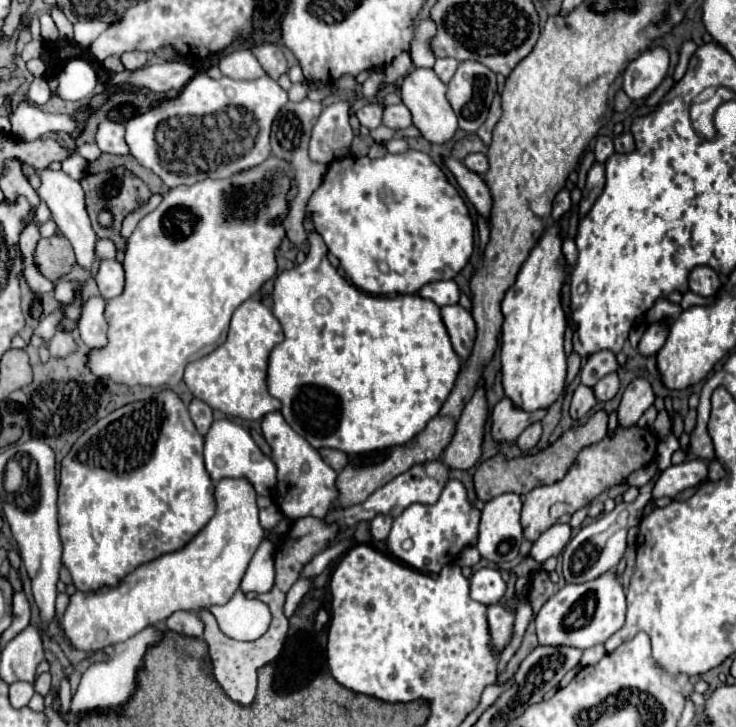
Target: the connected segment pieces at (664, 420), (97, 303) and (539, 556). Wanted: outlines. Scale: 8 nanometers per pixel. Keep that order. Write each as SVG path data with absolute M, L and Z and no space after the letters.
M660 411L660 413L658 413L658 417L656 417L652 429L656 431L658 437L666 437L666 435L670 433L672 425L670 425L670 419L668 419L668 413L666 413L666 411Z
M94 297L82 305L82 317L78 321L80 337L90 349L100 349L108 343L108 321L104 317L106 301Z
M552 525L532 545L529 556L543 563L552 555L558 555L566 547L568 541L570 541L570 525Z

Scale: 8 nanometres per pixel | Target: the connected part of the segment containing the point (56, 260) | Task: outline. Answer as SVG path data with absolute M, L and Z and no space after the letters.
M62 235L40 239L36 247L36 263L40 267L40 273L50 281L68 275L76 263L70 241Z

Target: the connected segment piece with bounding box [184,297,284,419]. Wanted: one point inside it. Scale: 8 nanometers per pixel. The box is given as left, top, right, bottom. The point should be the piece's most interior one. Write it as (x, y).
(232, 379)

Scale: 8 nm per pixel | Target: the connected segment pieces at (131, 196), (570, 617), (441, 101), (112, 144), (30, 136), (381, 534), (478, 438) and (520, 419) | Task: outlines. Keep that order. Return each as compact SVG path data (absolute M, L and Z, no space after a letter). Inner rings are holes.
M116 167L112 171L104 171L104 173L98 173L98 175L86 175L82 181L82 187L84 187L84 193L86 193L86 209L88 209L88 215L92 219L92 227L96 231L98 237L102 239L110 239L114 241L116 249L118 251L124 251L126 249L126 239L120 235L120 225L122 221L126 219L126 215L134 213L136 209L140 209L142 205L148 203L148 199L152 197L148 185L144 185L144 181L140 181L132 171L124 169L124 167ZM100 209L110 209L114 213L114 229L108 231L108 229L102 229L98 223L96 223L96 215Z
M608 571L596 581L586 581L584 585L566 583L558 589L536 615L536 633L540 645L568 645L578 649L588 649L604 643L614 635L626 619L626 597L618 573Z
M414 69L410 75L404 77L404 81L400 85L400 93L402 93L404 105L412 113L414 125L420 129L420 133L426 141L440 145L454 137L454 133L458 129L458 121L446 99L446 85L438 79L438 75L432 69Z
M104 119L96 133L96 145L102 153L128 155L128 143L125 141L125 124Z
M28 103L18 105L18 113L10 115L12 121L12 135L20 137L20 141L34 141L46 133L74 133L76 121L70 115L52 115L40 113L38 107L30 107Z
M378 515L372 523L370 523L370 535L376 539L376 541L384 541L390 533L390 527L392 527L392 517L388 515Z
M478 389L466 403L462 417L456 425L456 433L450 445L442 453L442 463L450 469L470 469L480 459L480 445L484 435L484 423L488 417L488 405L484 389Z
M502 399L492 409L492 439L498 443L516 443L518 435L530 427L532 423L540 421L546 415L546 411L534 411L526 413L520 409L514 409L510 399Z

